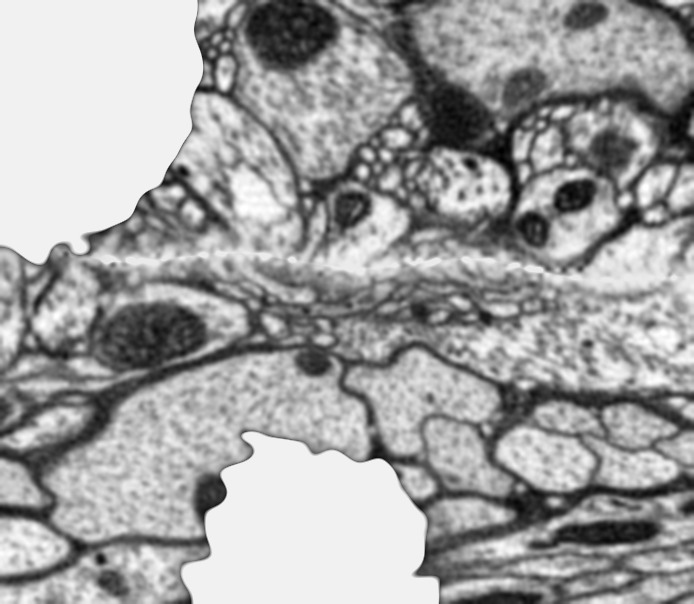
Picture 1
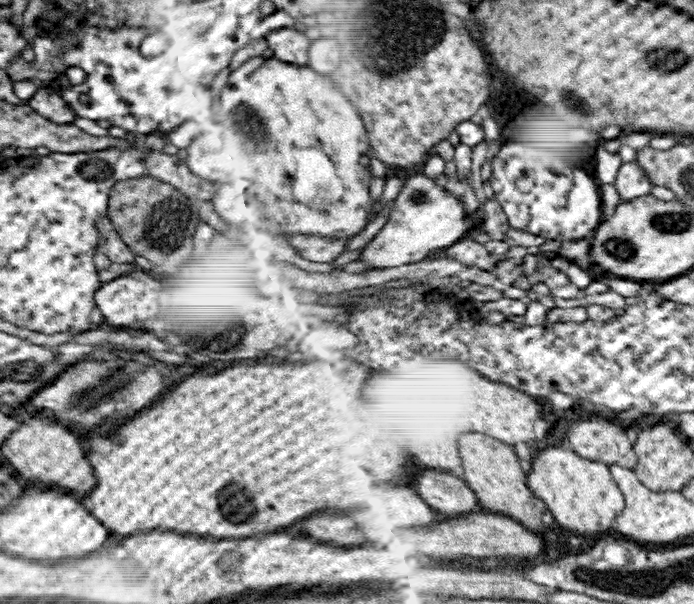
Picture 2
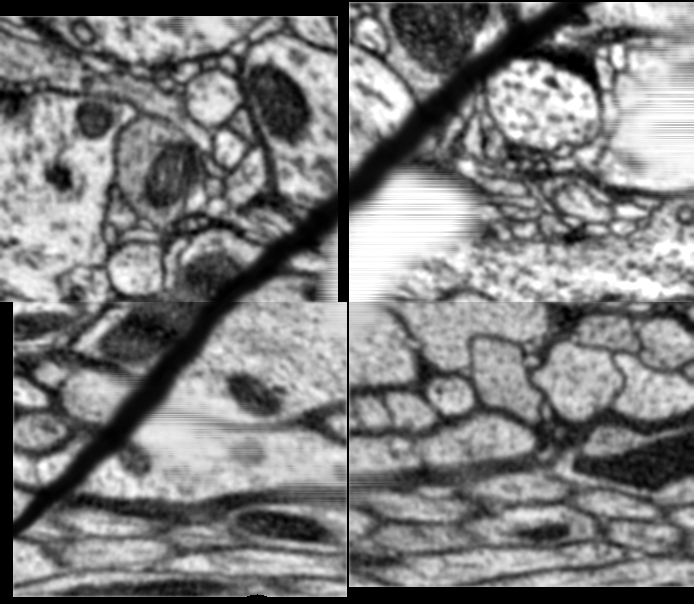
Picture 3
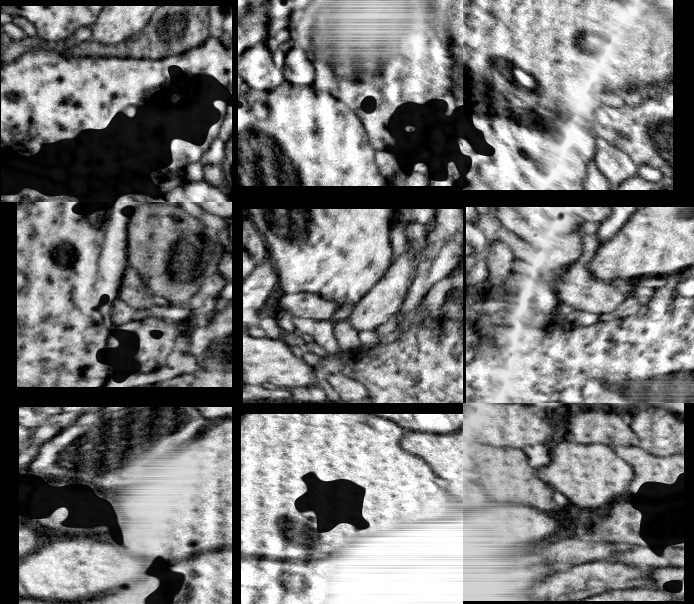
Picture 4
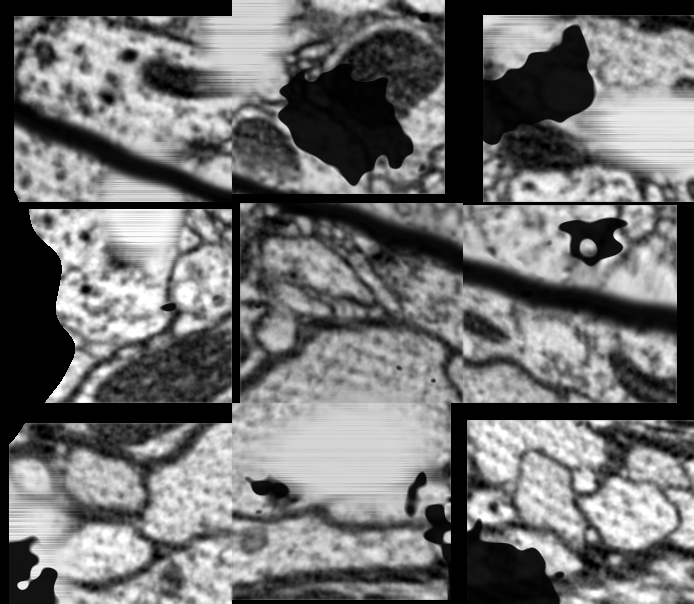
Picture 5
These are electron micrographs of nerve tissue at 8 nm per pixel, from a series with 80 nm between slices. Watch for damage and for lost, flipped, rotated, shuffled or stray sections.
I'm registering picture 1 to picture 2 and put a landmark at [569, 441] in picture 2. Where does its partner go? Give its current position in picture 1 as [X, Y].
[535, 423]

